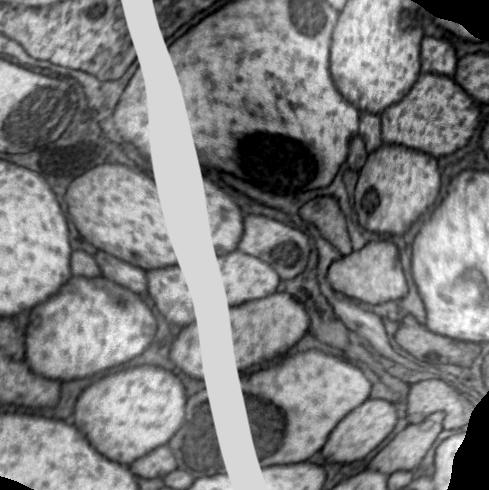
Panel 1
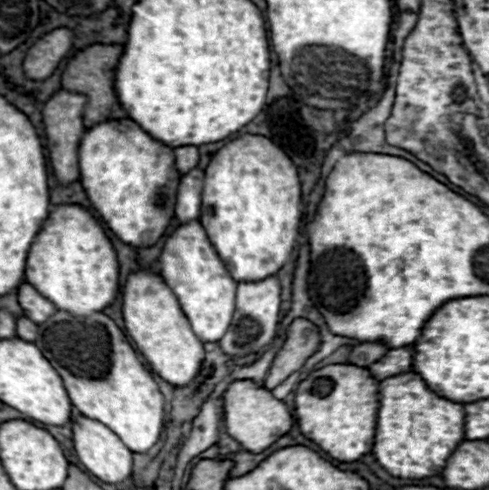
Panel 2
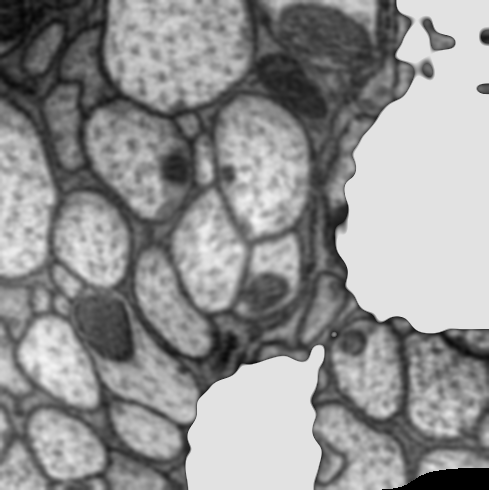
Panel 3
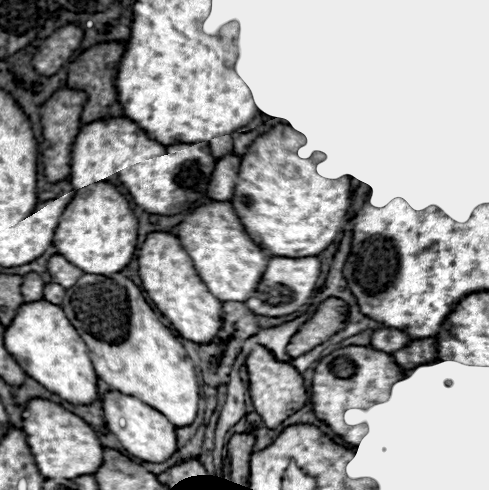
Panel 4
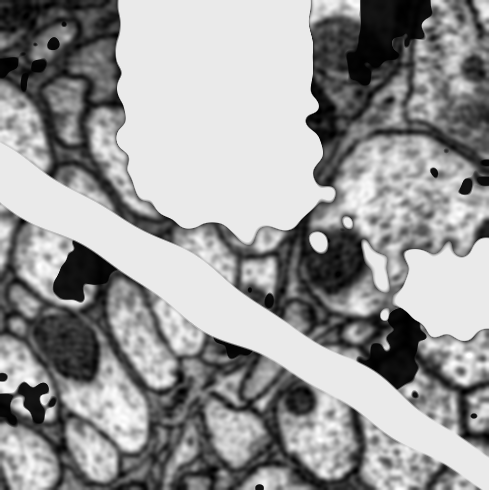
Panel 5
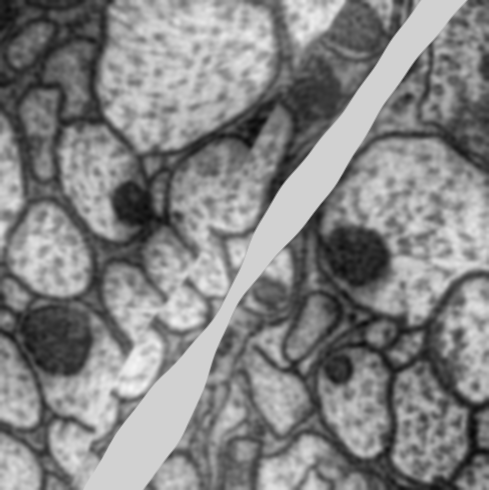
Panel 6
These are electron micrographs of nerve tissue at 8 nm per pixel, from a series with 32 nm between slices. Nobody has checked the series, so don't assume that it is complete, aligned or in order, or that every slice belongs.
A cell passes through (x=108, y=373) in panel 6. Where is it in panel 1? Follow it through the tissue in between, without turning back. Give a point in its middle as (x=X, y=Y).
(x=287, y=418)

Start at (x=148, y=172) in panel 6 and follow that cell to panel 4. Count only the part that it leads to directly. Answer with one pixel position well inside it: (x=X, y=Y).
(x=221, y=144)

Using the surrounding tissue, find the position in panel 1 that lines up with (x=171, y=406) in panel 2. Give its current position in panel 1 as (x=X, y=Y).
(x=326, y=345)

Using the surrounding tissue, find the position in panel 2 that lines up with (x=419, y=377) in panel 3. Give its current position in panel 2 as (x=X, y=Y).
(x=390, y=418)

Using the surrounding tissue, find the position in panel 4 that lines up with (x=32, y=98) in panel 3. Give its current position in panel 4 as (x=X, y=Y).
(x=34, y=100)

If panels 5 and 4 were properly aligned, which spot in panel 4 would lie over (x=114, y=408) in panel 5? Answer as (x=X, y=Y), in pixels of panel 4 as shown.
(x=155, y=370)

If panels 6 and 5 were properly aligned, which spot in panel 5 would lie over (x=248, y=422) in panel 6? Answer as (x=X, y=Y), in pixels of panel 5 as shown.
(x=200, y=459)

